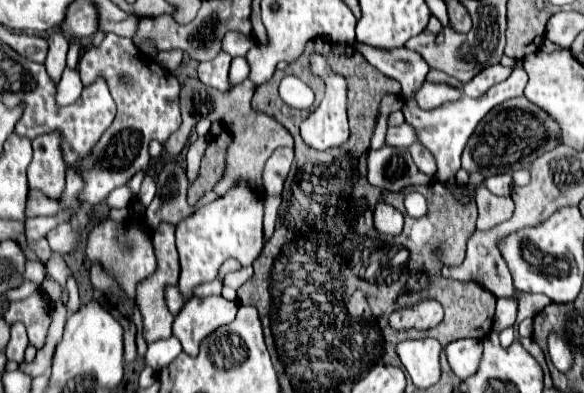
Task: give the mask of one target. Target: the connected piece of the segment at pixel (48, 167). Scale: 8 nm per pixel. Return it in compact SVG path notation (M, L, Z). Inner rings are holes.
M59 133L33 139L33 161L27 169L29 187L59 199L65 187L65 163L59 151Z

